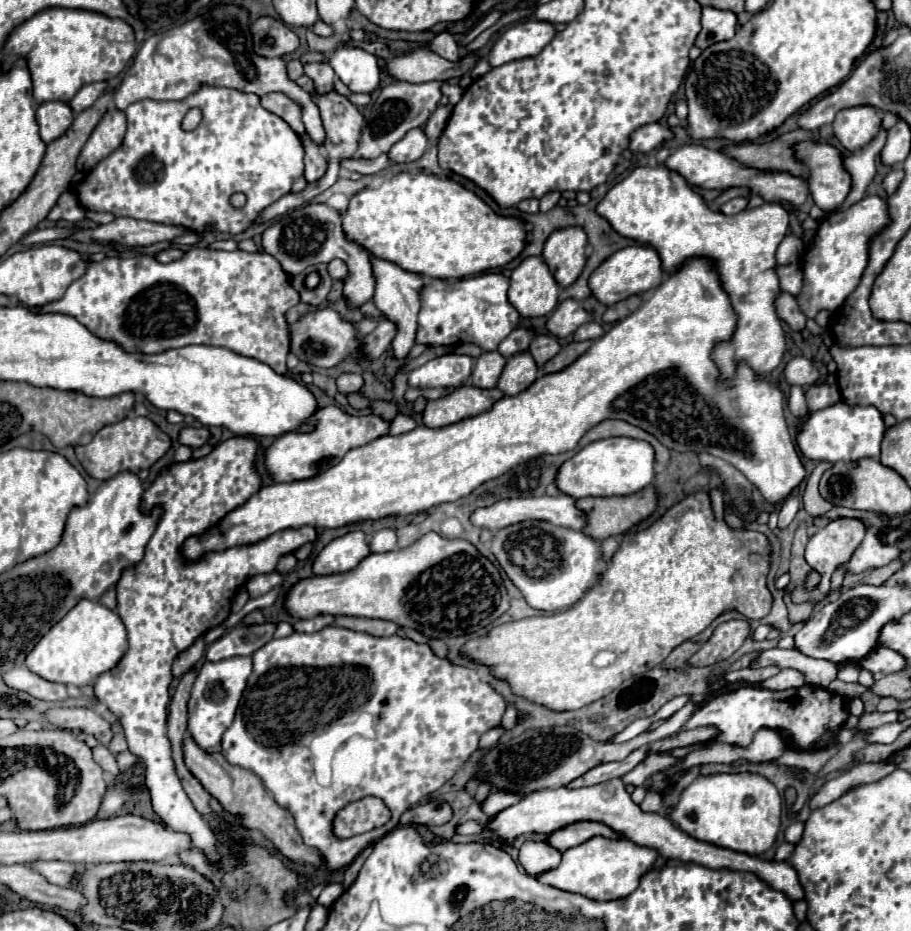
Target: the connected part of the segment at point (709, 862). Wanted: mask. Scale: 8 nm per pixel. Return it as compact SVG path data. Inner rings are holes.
M611 779L599 785L591 787L579 787L579 789L545 789L545 791L535 791L527 797L523 797L519 803L511 805L509 809L501 811L497 817L493 817L487 827L493 829L499 837L511 841L519 835L549 835L555 829L563 829L563 825L571 825L571 821L599 821L617 831L619 835L627 837L629 841L651 847L655 849L661 857L667 859L677 859L685 863L697 863L709 869L733 869L733 871L751 871L757 877L761 877L765 883L769 883L773 889L785 893L791 901L803 899L803 887L799 883L799 877L795 869L789 863L779 863L779 861L761 861L753 855L723 849L699 839L693 839L691 835L679 831L671 819L667 819L661 813L645 813L637 803L633 803L631 795L625 791L625 785L621 779Z

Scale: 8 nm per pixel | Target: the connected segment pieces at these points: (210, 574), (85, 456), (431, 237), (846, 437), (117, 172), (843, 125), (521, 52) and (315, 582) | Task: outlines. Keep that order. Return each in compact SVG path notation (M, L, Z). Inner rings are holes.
M231 437L223 443L219 443L207 457L195 459L195 461L185 461L185 463L173 463L165 475L159 475L153 485L145 491L143 495L143 507L149 511L155 505L163 505L165 513L161 521L157 523L157 529L153 537L147 543L145 557L139 561L133 569L127 569L123 577L117 583L117 613L127 629L129 637L129 651L121 659L121 663L103 673L97 683L93 685L95 697L107 705L107 709L121 721L121 727L125 731L125 739L129 743L129 751L135 753L143 763L145 763L145 777L147 777L147 787L151 791L151 801L155 813L167 823L167 827L187 833L197 849L201 849L213 865L221 863L219 851L217 851L217 839L209 827L209 823L197 813L189 797L185 795L181 781L175 773L173 761L171 761L171 743L167 739L167 705L169 705L169 683L173 679L171 675L171 665L175 657L191 647L201 633L211 629L213 625L219 625L231 611L233 595L237 587L245 583L245 579L251 579L255 575L263 573L273 573L277 567L279 557L287 553L295 553L301 545L313 543L317 533L311 527L303 529L285 529L283 533L275 533L259 543L245 545L245 547L233 547L223 553L207 553L197 565L183 565L183 555L179 553L183 541L189 535L199 535L213 523L217 523L221 517L225 517L229 511L245 503L255 491L261 487L261 479L255 473L253 467L253 455L257 453L259 443L251 437Z
M127 417L115 425L103 427L87 445L75 447L77 461L83 465L83 469L95 477L95 479L111 479L119 471L143 471L149 469L153 463L157 463L167 451L171 449L171 437L165 435L153 421L147 417Z
M407 171L397 173L377 189L363 189L351 197L343 213L343 229L351 241L357 241L373 257L387 259L411 273L435 279L461 279L503 267L517 259L527 245L527 227L521 217L497 215L481 197L451 179Z
M835 403L831 407L825 407L813 415L809 415L801 423L801 433L797 435L797 443L805 457L813 461L859 461L865 457L879 459L881 455L881 441L885 435L885 423L883 415L877 407L849 407L845 403Z
M201 85L183 101L137 101L125 109L125 115L127 133L119 149L87 171L81 181L69 185L79 205L89 211L131 211L133 219L183 225L197 233L209 229L235 235L245 231L265 207L287 195L291 185L303 175L305 149L301 137L281 117L263 109L255 93ZM193 107L201 109L203 119L193 131L183 131L181 121ZM233 193L243 193L247 197L243 209L233 209L229 205Z
M871 105L841 109L833 121L833 133L847 151L867 145L881 129L881 111Z
M531 19L525 23L517 23L507 29L489 51L489 65L499 67L503 63L535 57L543 51L545 45L555 37L555 27L551 23Z
M431 531L405 549L367 555L353 571L327 577L313 575L297 581L285 595L285 611L295 619L317 617L319 613L385 619L395 621L399 627L417 629L427 639L449 639L487 627L509 609L509 601L501 575L487 557L483 557L469 541L445 539Z

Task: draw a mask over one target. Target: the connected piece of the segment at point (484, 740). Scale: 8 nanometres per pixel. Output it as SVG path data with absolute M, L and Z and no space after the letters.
M493 727L491 731L487 731L483 737L481 737L481 741L479 741L479 747L483 747L483 749L487 749L487 747L491 747L491 745L495 745L497 741L499 741L499 737L501 737L501 733L503 733L503 729L501 727Z

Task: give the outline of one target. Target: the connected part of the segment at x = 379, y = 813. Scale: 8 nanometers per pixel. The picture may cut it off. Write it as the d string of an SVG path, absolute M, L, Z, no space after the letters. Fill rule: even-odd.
M363 797L355 803L349 803L337 813L333 821L333 829L337 837L347 839L347 837L371 831L379 825L385 825L389 817L391 813L379 797Z

